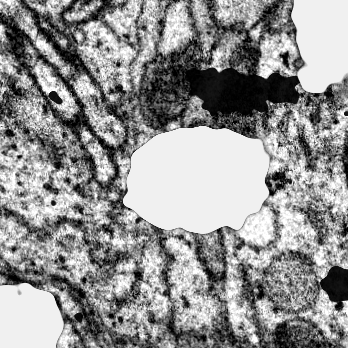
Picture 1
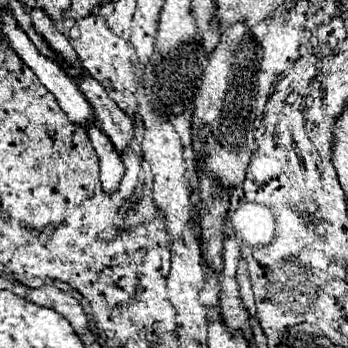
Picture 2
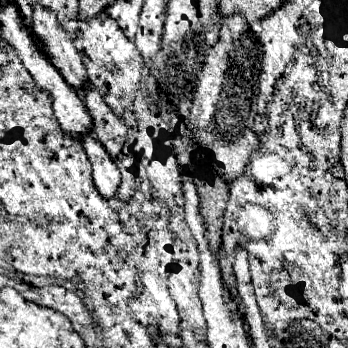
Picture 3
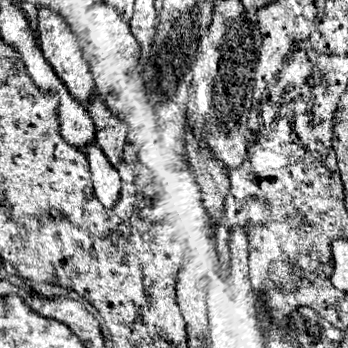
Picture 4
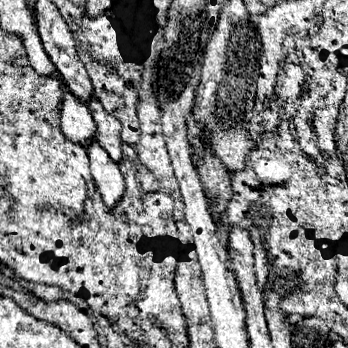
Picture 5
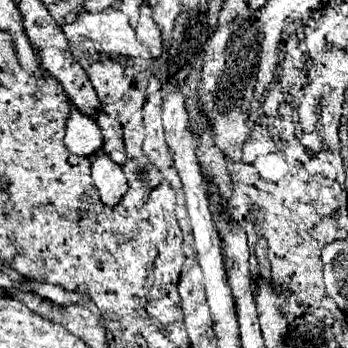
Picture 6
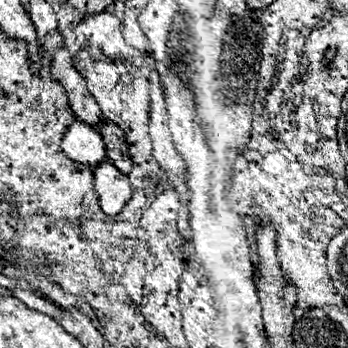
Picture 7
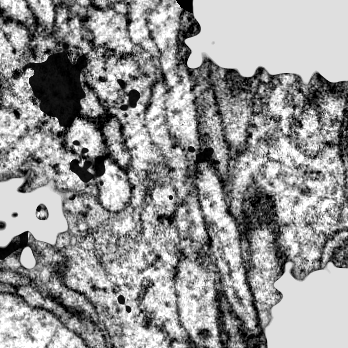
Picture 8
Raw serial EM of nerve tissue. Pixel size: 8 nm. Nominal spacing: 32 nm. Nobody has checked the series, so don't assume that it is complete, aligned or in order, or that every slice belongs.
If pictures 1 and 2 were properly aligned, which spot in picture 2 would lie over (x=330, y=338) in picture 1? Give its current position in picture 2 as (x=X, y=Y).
(x=333, y=342)

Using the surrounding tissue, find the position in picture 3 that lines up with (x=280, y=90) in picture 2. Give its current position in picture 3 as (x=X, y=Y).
(x=283, y=90)

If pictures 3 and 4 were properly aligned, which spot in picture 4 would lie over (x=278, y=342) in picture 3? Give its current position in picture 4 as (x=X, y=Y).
(x=273, y=332)

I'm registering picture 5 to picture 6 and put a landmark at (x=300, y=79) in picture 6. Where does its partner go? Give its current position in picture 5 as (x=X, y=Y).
(x=295, y=93)

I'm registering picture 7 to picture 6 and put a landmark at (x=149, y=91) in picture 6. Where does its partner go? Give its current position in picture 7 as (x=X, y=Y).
(x=150, y=98)

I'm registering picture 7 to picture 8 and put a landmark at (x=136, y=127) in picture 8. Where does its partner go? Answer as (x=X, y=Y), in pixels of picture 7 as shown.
(x=141, y=136)

